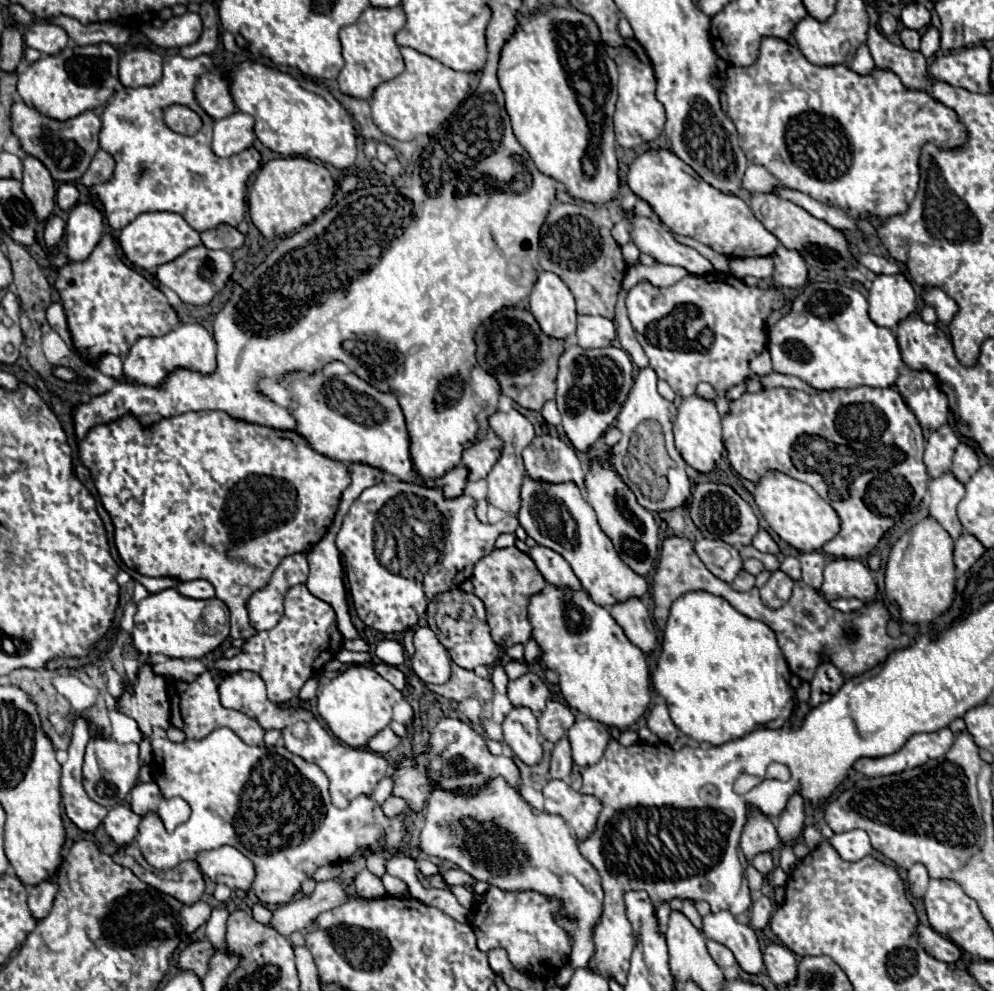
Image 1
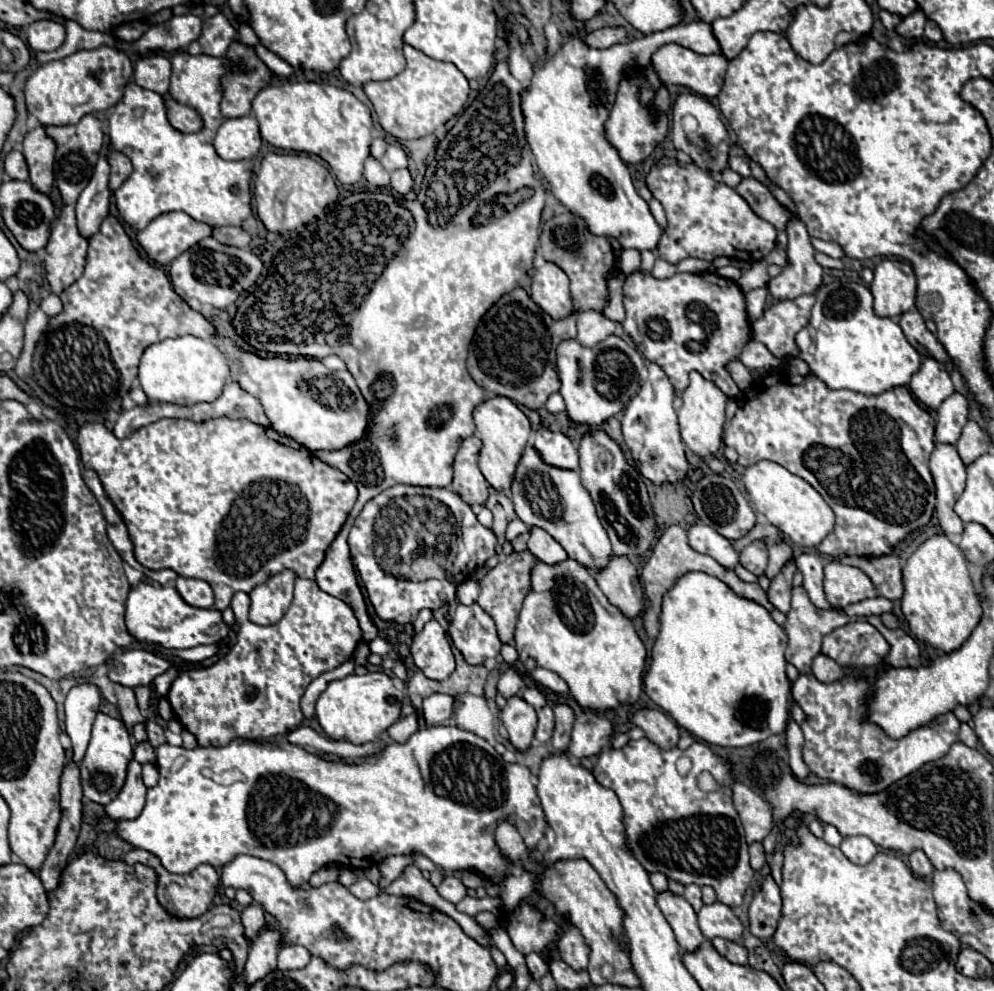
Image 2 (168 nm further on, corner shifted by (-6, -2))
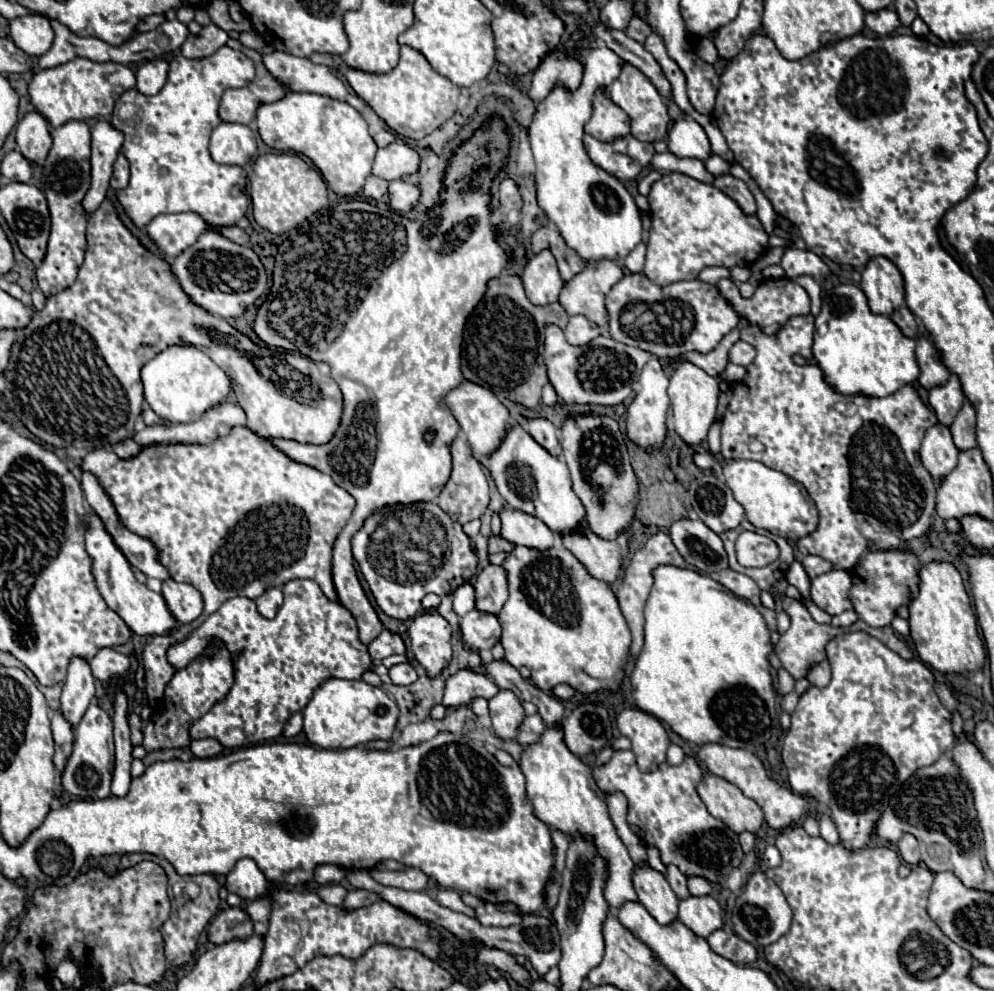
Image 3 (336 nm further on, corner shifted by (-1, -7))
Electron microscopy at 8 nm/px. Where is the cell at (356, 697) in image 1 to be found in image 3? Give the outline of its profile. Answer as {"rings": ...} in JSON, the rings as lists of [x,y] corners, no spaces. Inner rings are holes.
{"rings":[[[327,679],[315,689],[311,701],[303,709],[303,731],[313,745],[323,749],[349,749],[373,739],[391,739],[397,715],[397,703],[381,687],[373,687],[365,681]]]}

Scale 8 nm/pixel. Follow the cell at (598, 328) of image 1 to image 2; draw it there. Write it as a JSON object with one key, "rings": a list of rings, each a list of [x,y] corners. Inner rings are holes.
{"rings":[[[584,310],[578,312],[578,336],[576,340],[582,346],[596,346],[598,342],[602,342],[604,338],[608,338],[610,334],[614,334],[616,324],[612,320],[608,320],[602,312],[596,310]]]}

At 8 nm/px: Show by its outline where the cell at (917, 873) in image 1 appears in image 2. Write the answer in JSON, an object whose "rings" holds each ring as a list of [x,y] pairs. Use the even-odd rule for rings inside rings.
{"rings":[[[914,850],[910,856],[910,866],[914,870],[914,874],[918,874],[920,878],[930,878],[934,872],[934,866],[930,864],[930,860],[926,858],[926,854],[922,850]]]}

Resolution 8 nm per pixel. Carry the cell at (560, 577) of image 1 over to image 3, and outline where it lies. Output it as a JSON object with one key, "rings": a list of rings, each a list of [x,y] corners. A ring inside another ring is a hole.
{"rings":[[[503,509],[501,511],[501,537],[515,545],[525,545],[529,549],[547,551],[553,547],[555,535],[549,531],[545,523],[531,515],[523,515],[521,511]]]}

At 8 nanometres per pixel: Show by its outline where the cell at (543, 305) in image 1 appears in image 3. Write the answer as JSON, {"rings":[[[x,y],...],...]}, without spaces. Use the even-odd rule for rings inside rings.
{"rings":[[[541,251],[527,261],[521,281],[529,301],[539,307],[555,303],[563,289],[563,279],[559,277],[559,269],[549,251]]]}

